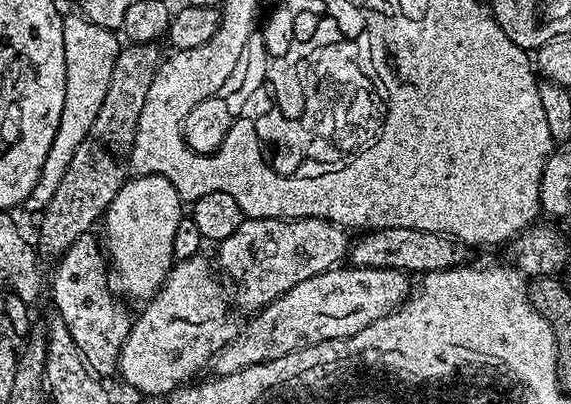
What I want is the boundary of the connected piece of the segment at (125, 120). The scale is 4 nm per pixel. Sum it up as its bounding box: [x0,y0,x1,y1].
[36,42,162,259]

